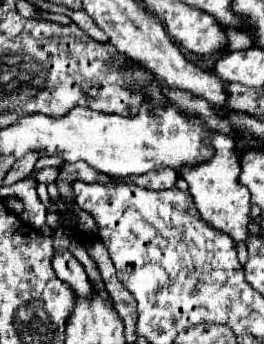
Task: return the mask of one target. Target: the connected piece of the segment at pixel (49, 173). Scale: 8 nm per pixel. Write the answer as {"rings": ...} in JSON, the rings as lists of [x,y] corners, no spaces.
{"rings":[[[47,167],[39,170],[36,173],[36,180],[38,183],[43,182],[45,184],[50,184],[56,181],[59,175],[59,168]]]}

